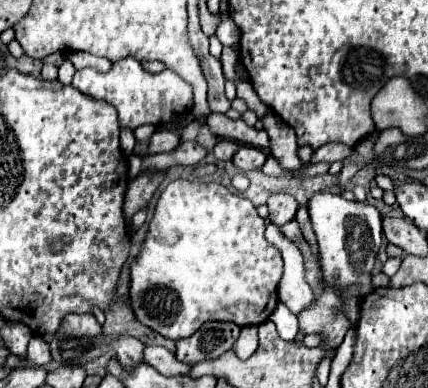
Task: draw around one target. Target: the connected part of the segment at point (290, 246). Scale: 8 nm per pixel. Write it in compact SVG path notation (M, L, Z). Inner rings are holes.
M273 223L267 225L267 233L265 239L279 249L281 259L285 263L283 269L283 277L279 283L279 299L293 311L299 313L299 309L305 309L307 305L311 305L317 297L313 295L311 287L305 281L305 267L303 267L303 255L297 249L297 245L293 241L289 241L281 229Z

